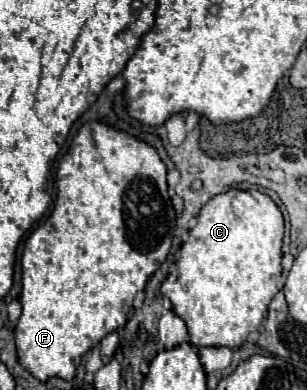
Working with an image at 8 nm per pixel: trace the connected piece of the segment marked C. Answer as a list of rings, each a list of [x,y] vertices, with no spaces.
[[[231,189],[215,195],[199,213],[197,225],[181,247],[181,257],[170,266],[169,277],[161,285],[163,297],[173,305],[173,313],[187,325],[193,347],[241,347],[249,333],[257,331],[269,301],[281,289],[281,239],[283,215],[271,197],[261,191]]]

